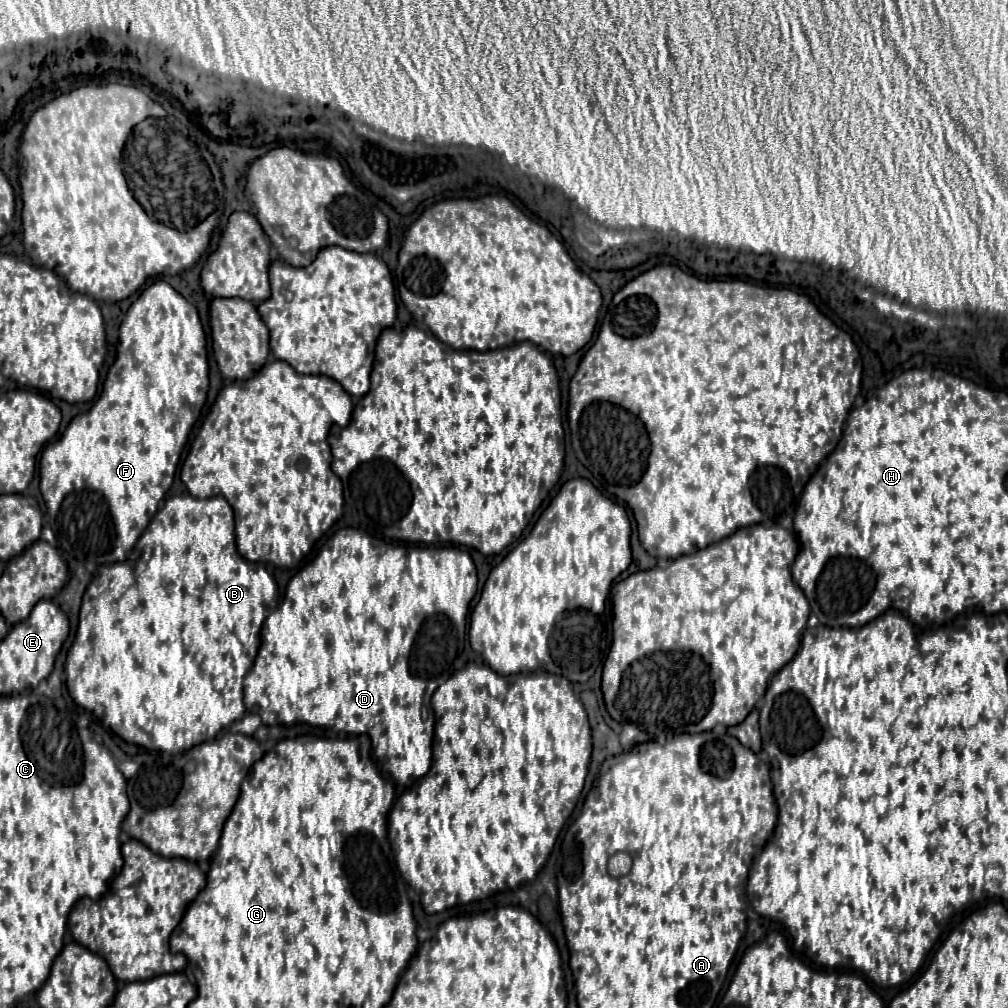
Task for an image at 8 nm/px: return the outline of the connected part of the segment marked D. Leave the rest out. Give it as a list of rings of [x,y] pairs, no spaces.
[[[340,528],[336,530],[316,552],[316,556],[298,570],[288,586],[284,600],[280,606],[264,620],[260,630],[260,648],[254,658],[254,666],[244,676],[244,706],[248,712],[258,714],[264,724],[278,724],[278,714],[282,724],[294,724],[294,722],[308,722],[312,726],[326,726],[336,732],[344,734],[368,734],[372,740],[374,754],[382,766],[384,772],[388,772],[400,786],[408,788],[414,784],[414,780],[422,778],[430,766],[432,766],[432,732],[434,732],[434,712],[430,708],[430,698],[434,690],[446,682],[458,668],[456,660],[460,658],[466,642],[466,614],[470,600],[476,594],[476,566],[472,564],[472,558],[462,548],[436,548],[436,546],[412,546],[412,544],[398,544],[388,540],[378,540],[358,528]]]

